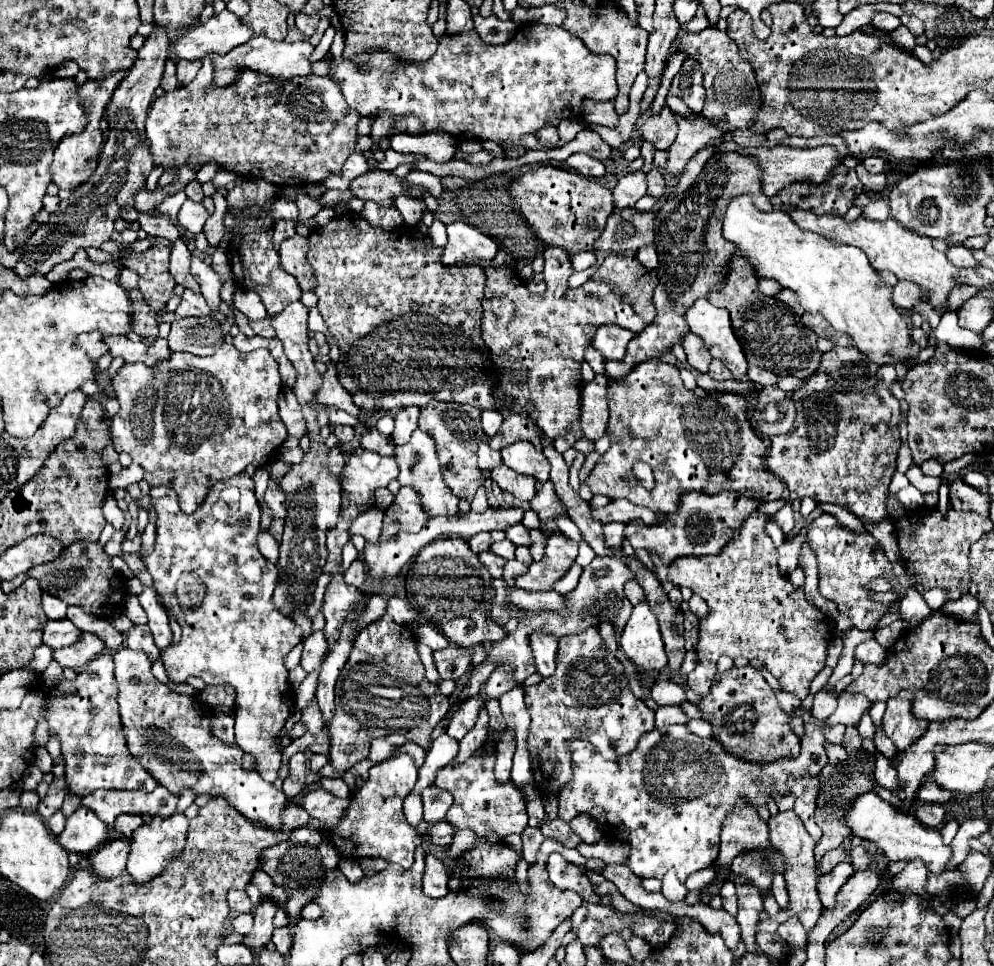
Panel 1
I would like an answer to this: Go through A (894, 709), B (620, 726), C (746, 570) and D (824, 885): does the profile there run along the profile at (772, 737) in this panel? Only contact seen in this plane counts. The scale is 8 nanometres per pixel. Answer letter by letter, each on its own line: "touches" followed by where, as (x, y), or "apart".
A: apart
B: apart
C: touches (710, 685)
D: apart

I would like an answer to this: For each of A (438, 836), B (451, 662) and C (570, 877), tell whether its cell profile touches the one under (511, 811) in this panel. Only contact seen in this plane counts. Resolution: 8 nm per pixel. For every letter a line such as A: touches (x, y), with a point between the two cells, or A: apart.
A: touches (451, 824)
B: apart
C: apart

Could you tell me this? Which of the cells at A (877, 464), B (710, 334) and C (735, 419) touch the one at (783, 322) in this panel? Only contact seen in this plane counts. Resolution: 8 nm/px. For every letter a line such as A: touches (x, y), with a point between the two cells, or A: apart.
A: touches (809, 375)
B: touches (731, 327)
C: apart

